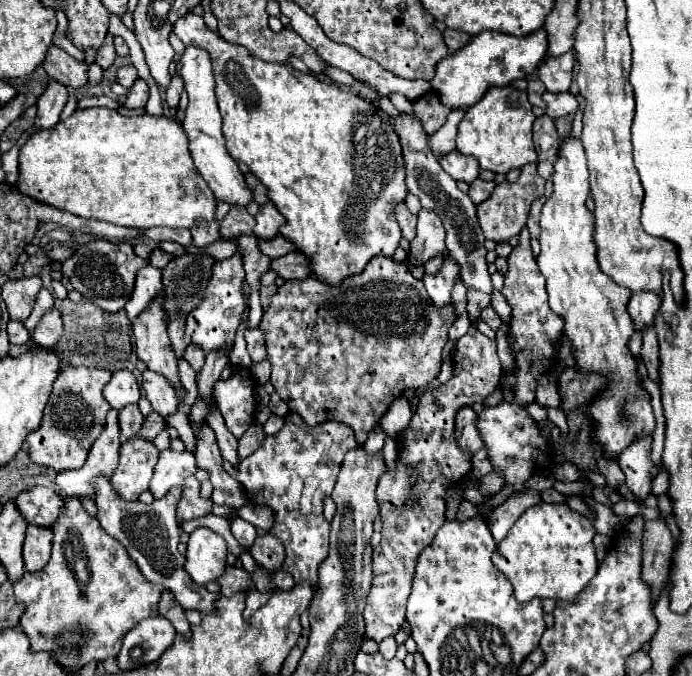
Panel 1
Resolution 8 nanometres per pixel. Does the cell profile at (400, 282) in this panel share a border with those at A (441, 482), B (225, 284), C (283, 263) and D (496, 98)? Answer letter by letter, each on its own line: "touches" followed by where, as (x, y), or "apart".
A: touches (407, 389)
B: apart
C: touches (297, 279)
D: apart

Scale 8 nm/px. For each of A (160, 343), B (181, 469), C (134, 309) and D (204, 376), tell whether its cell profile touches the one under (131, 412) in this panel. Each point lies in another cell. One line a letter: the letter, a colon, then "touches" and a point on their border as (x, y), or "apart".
A: apart
B: apart
C: apart
D: apart

